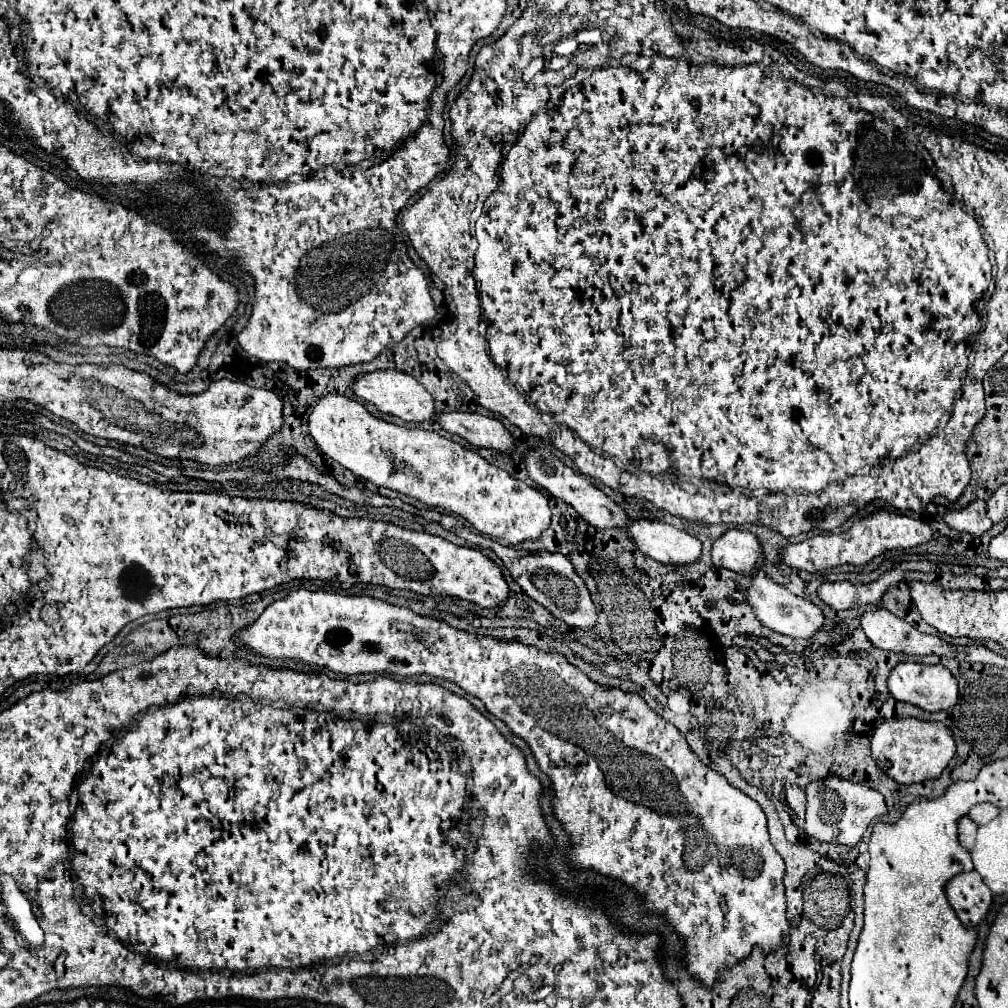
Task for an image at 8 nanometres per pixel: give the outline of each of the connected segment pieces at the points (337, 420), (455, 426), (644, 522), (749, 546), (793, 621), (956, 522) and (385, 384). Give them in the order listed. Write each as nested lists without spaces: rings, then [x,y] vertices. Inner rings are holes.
[[[336,393],[318,399],[308,427],[318,447],[344,469],[378,487],[388,487],[430,507],[442,507],[444,511],[456,513],[472,523],[482,535],[506,539],[510,545],[516,545],[526,539],[538,539],[550,525],[548,497],[488,463],[476,451],[436,431],[406,429],[376,419],[362,403]]]
[[[444,411],[438,415],[438,423],[444,431],[466,439],[474,447],[486,447],[496,451],[512,451],[514,439],[504,429],[504,425],[480,413],[464,413],[464,411]]]
[[[628,519],[626,533],[642,555],[662,563],[690,565],[702,551],[702,543],[696,537],[658,519]]]
[[[728,529],[722,533],[712,543],[710,555],[716,567],[726,567],[736,573],[754,573],[756,563],[762,561],[758,539],[750,531],[740,529]]]
[[[758,571],[752,577],[752,585],[744,589],[744,597],[746,597],[746,603],[752,607],[754,615],[766,627],[770,627],[778,633],[784,633],[784,635],[790,635],[790,637],[796,637],[796,639],[808,639],[818,629],[822,629],[822,623],[824,623],[822,611],[814,603],[810,603],[808,599],[798,597],[798,595],[790,593],[784,585],[772,581],[764,571]]]
[[[972,501],[966,509],[942,509],[940,517],[958,531],[968,531],[972,535],[982,535],[992,527],[992,521],[986,515],[986,501]]]
[[[384,369],[384,371],[372,371],[364,373],[362,377],[354,377],[354,389],[352,393],[372,405],[376,405],[382,413],[392,413],[400,417],[402,421],[424,421],[434,415],[434,399],[432,395],[408,373],[396,371],[396,369]]]

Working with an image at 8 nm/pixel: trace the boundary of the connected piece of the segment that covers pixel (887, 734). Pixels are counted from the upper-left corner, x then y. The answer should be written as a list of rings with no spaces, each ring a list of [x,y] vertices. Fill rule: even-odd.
[[[890,719],[880,725],[880,737],[872,739],[872,757],[876,763],[892,775],[894,781],[910,785],[924,779],[940,777],[950,759],[956,753],[956,741],[952,731],[940,721],[922,721],[922,719]]]

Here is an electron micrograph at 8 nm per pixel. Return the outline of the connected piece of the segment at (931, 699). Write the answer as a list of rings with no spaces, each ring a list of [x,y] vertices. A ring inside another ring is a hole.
[[[898,663],[888,677],[888,691],[894,699],[912,703],[926,711],[942,711],[950,709],[958,701],[958,683],[952,673],[944,665],[922,665],[922,663]]]

